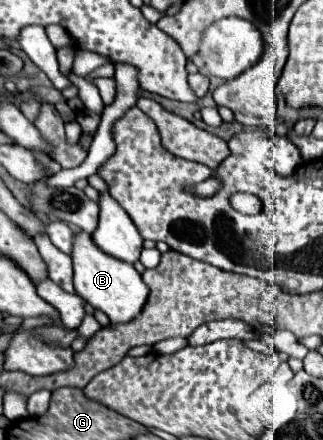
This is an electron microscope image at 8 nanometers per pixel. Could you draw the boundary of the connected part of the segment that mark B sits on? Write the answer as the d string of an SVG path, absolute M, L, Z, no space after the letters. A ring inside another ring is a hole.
M79 230L73 236L73 250L71 250L73 270L75 270L75 290L77 294L87 300L93 308L103 310L111 322L129 322L133 316L137 316L147 300L149 288L143 284L139 272L133 268L133 264L117 260L113 256L107 256L97 244L93 242L91 234Z

